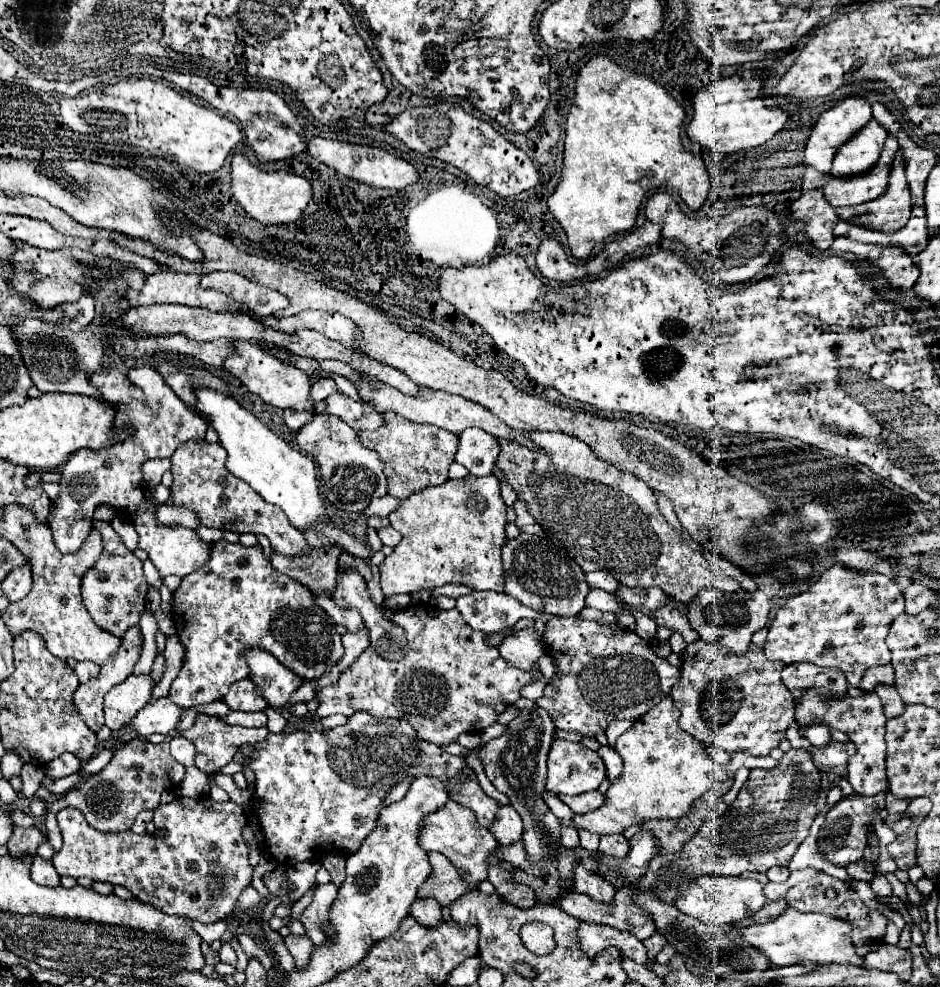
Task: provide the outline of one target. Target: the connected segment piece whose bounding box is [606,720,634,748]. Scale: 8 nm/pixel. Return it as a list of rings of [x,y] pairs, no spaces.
[[[614,720],[614,722],[608,726],[608,730],[606,730],[608,746],[610,746],[610,748],[614,748],[616,738],[618,738],[620,734],[624,734],[626,730],[630,730],[630,726],[632,726],[632,724],[634,724],[634,722],[630,722],[630,720]]]

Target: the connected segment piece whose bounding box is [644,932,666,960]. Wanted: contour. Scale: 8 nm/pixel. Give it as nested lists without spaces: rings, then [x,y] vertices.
[[[654,932],[654,936],[650,936],[650,938],[644,942],[644,946],[648,948],[648,956],[650,956],[650,960],[656,958],[656,954],[662,950],[664,944],[666,944],[666,938],[664,938],[660,932]]]

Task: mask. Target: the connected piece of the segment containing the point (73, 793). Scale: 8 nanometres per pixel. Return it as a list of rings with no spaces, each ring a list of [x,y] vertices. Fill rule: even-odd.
[[[172,730],[172,735],[167,734],[164,741],[159,744],[146,742],[146,740],[130,740],[126,746],[114,752],[112,760],[102,772],[88,776],[88,780],[82,782],[78,788],[72,788],[68,794],[58,798],[48,808],[48,816],[46,816],[48,840],[52,848],[59,851],[63,845],[60,828],[56,824],[56,814],[62,808],[70,806],[80,810],[86,816],[86,822],[100,832],[128,830],[142,810],[156,808],[160,804],[160,794],[164,790],[172,790],[184,776],[184,766],[176,762],[170,754],[170,741],[177,735],[181,736],[181,733]]]

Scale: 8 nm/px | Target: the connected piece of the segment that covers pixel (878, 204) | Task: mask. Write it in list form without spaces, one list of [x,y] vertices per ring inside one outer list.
[[[898,150],[886,192],[878,196],[878,200],[856,204],[854,208],[838,208],[838,216],[842,220],[870,226],[882,232],[896,232],[908,222],[910,210],[912,202],[906,182],[906,160],[902,160],[902,150]]]

